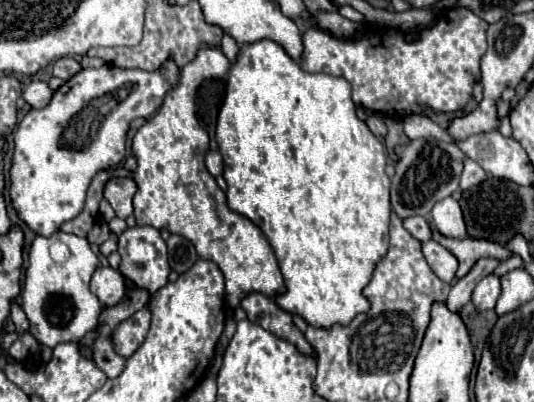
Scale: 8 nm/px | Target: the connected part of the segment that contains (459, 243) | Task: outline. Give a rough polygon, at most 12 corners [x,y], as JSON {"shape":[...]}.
{"shape":[[434,232],[434,240],[460,262],[464,278],[480,258],[508,260],[512,252],[488,240],[448,240]]}

